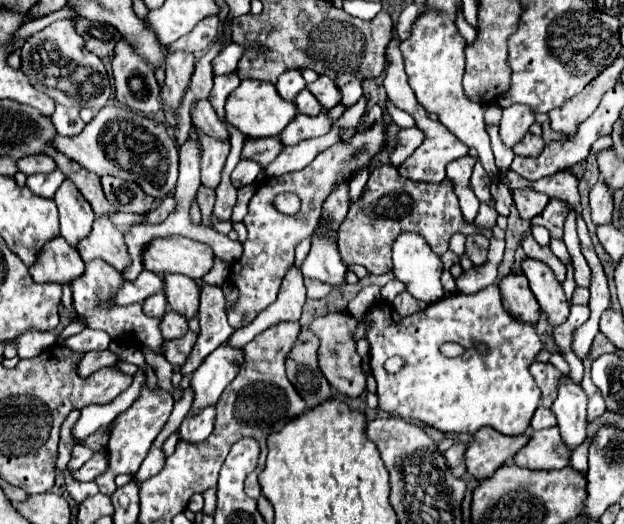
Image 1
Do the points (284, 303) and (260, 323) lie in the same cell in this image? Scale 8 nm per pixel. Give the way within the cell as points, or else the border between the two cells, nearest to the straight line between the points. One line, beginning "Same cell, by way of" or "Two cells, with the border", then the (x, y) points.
Same cell, by way of (272, 316)

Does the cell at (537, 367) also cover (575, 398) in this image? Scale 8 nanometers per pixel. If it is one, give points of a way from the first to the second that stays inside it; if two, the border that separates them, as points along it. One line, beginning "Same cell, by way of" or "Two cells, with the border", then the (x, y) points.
Two cells, with the border (551, 408), (552, 402), (554, 402), (555, 397), (558, 395), (558, 382), (560, 381), (560, 378), (563, 375)

